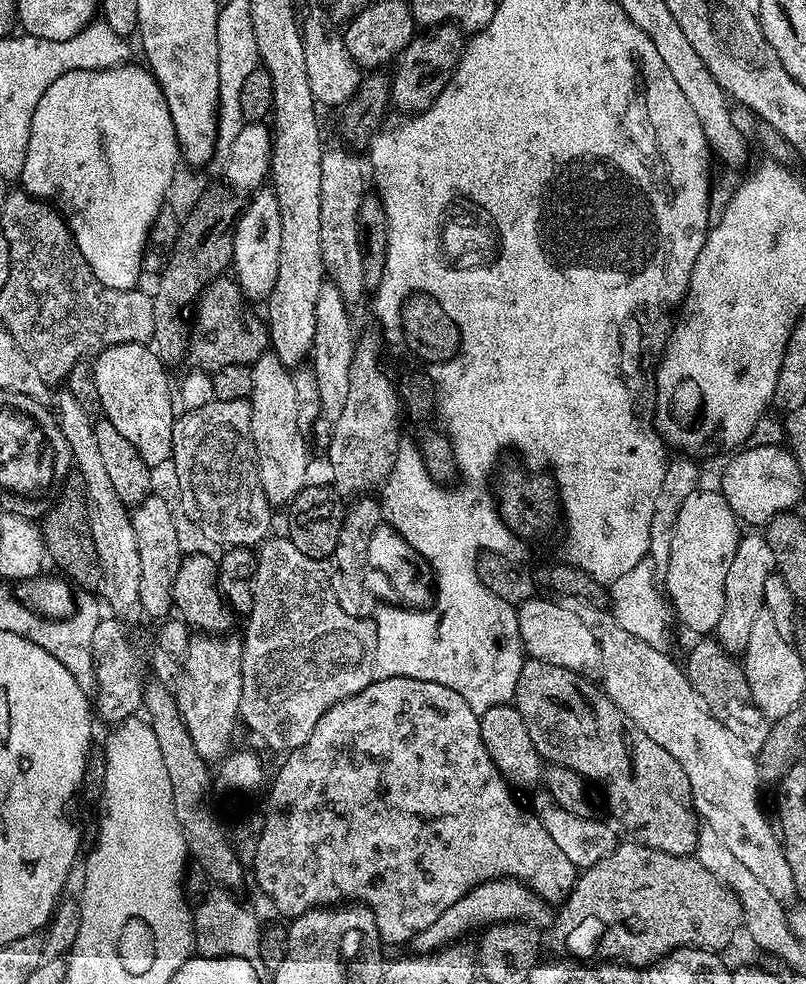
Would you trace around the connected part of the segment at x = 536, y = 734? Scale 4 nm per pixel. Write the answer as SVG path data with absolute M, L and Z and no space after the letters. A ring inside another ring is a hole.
M528 658L522 666L522 674L518 674L514 707L522 714L540 757L548 764L561 764L574 770L593 785L600 784L608 799L609 810L616 815L615 823L621 829L624 827L633 841L675 856L695 853L702 824L692 805L690 778L686 778L686 770L682 770L682 766L678 766L678 762L666 754L654 738L642 734L642 730L638 730L638 726L634 726L634 722L626 718L623 710L597 685L595 688L581 673Z

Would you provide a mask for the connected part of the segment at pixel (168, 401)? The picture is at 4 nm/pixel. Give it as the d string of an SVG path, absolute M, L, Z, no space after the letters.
M119 343L97 353L92 365L103 415L118 426L134 450L142 454L142 462L150 466L167 465L172 458L172 425L176 406L164 363L149 345Z

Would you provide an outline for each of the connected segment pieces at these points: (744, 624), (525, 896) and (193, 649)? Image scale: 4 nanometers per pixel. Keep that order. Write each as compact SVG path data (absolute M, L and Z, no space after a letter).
M745 531L734 550L734 562L730 562L730 570L726 570L722 618L718 618L718 626L714 633L714 639L730 655L739 657L746 650L746 642L750 642L750 629L754 618L758 618L758 614L764 611L766 578L773 575L775 571L776 563L774 553L770 550L770 542L766 542L766 538L759 531Z
M497 878L494 880L485 880L477 883L476 887L471 888L469 892L464 893L450 910L434 922L434 926L426 926L419 934L412 937L410 948L416 954L432 954L437 950L457 943L467 934L471 928L483 930L493 924L502 924L505 922L527 922L537 929L548 930L552 927L554 912L545 901L541 900L531 888L522 880L511 878Z
M196 634L189 639L184 674L174 692L186 730L190 730L190 742L194 742L194 750L206 762L219 762L228 755L232 731L236 724L238 728L242 698L240 659L244 646L239 635L228 635Z

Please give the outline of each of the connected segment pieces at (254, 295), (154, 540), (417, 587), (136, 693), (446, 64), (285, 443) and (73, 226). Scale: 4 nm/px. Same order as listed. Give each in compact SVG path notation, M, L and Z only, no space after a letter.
M261 186L251 193L252 201L243 205L236 221L234 234L234 254L232 255L231 271L238 277L240 289L249 301L263 301L274 290L274 278L278 278L278 250L282 250L282 218L278 215L278 198L272 193L271 187Z
M150 494L130 512L134 538L138 540L138 559L142 566L142 576L138 578L138 594L144 607L144 616L148 618L164 618L173 611L172 587L182 559L180 536L176 533L176 520L172 517L172 508L162 497L156 495Z
M386 522L374 530L373 539L380 540L379 548L375 543L366 546L365 585L373 599L381 603L394 604L409 611L424 611L435 603L435 585L432 570L427 562L417 554L404 538L396 536Z
M101 618L97 628L94 629L94 670L96 671L96 690L94 693L94 712L97 717L111 722L119 722L135 717L141 711L144 702L144 689L146 679L144 680L144 670L146 674L146 664L140 661L138 653L132 649L130 641L124 637L125 625L115 618Z
M449 22L435 25L426 35L415 37L397 57L392 72L391 105L404 110L406 114L424 112L438 98L456 71L464 51L465 35L459 25Z
M271 350L250 365L252 395L250 403L250 430L256 469L262 490L273 506L287 505L309 483L308 448L304 445L305 433L298 428L298 402L294 399L292 372Z
M132 63L100 68L97 72L70 70L46 86L46 94L38 98L34 118L30 118L28 157L18 181L28 195L54 202L67 220L74 242L94 278L114 290L137 287L136 279L142 276L144 248L152 224L165 204L166 186L170 186L176 169L182 164L166 98L147 67L143 63Z

